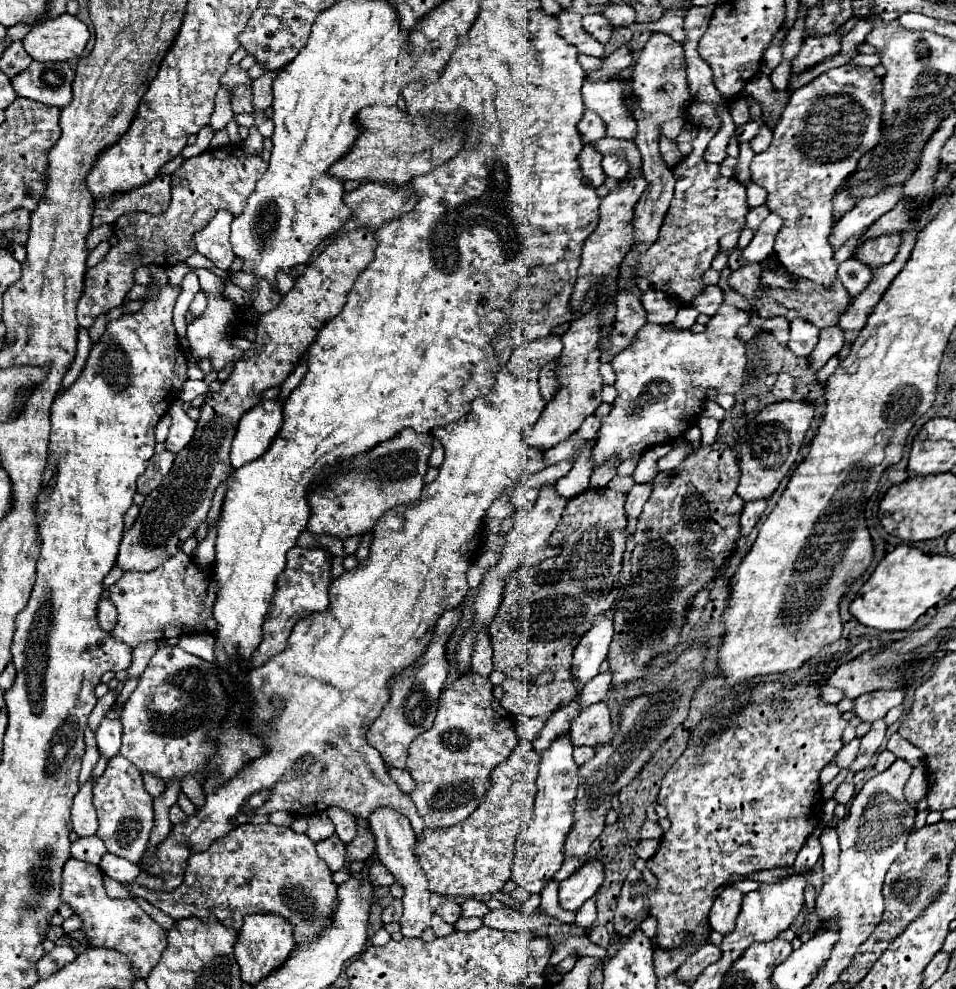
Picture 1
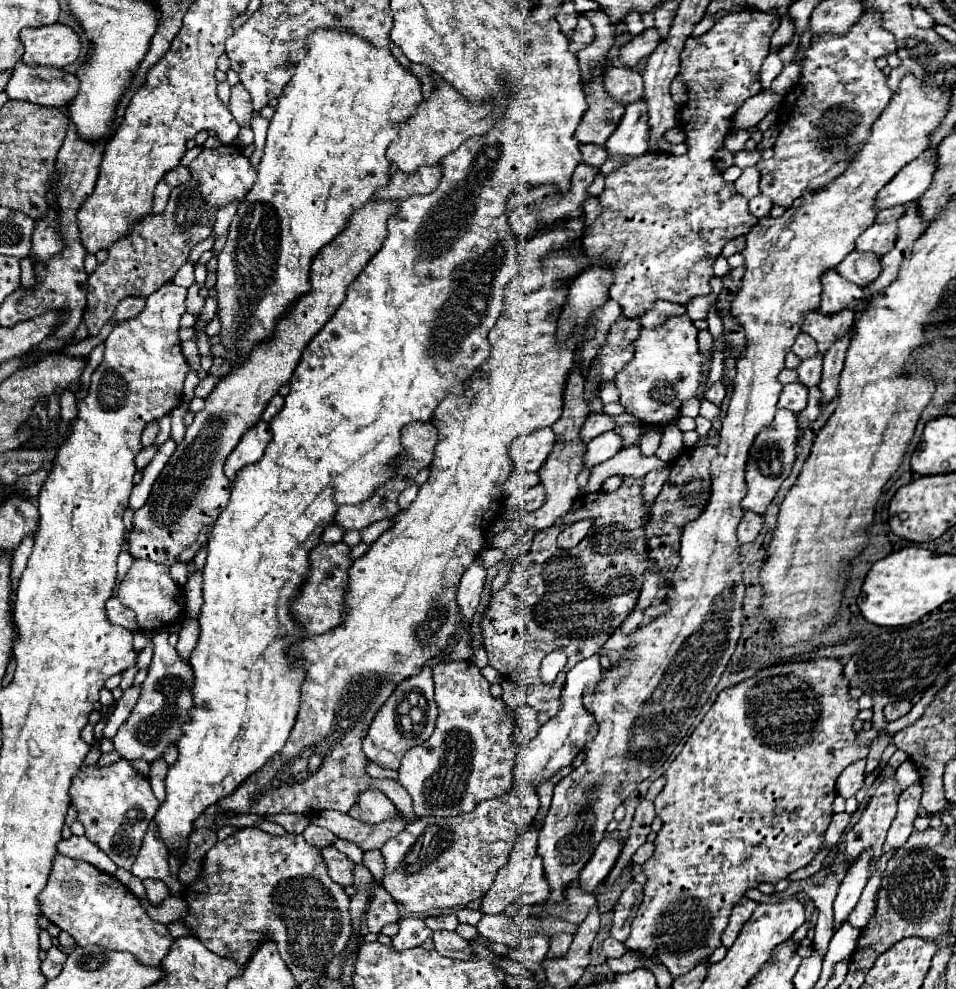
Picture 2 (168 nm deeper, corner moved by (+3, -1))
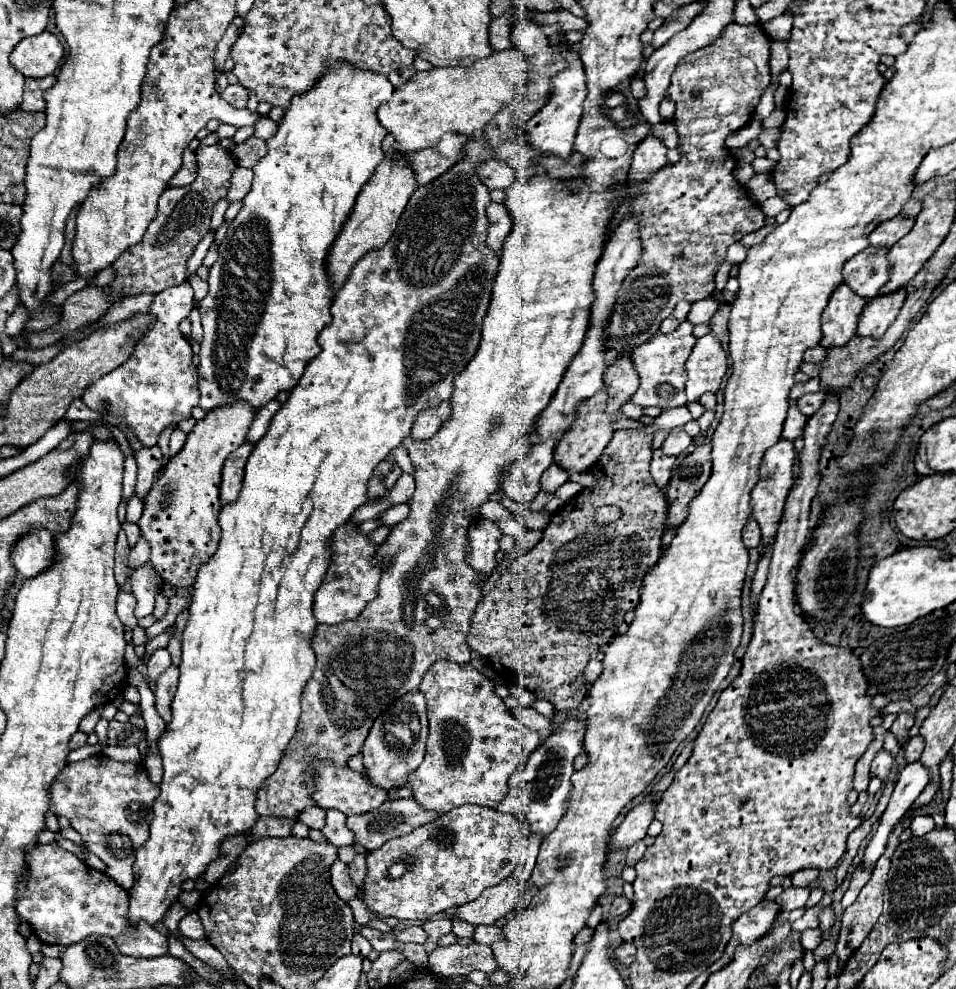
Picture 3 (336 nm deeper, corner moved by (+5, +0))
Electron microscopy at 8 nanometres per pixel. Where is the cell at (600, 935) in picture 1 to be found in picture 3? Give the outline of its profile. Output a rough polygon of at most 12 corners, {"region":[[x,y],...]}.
{"region":[[632,944],[614,950],[616,962],[630,966],[636,958]]}

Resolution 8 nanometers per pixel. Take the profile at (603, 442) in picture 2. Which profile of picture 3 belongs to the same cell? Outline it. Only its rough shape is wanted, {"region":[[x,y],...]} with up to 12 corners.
{"region":[[686,406],[670,408],[654,420],[654,424],[640,428],[656,432],[662,428],[684,426],[692,420]]}

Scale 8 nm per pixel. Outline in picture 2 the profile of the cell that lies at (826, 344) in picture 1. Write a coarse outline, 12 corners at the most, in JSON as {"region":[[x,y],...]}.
{"region":[[822,355],[800,361],[798,381],[804,387],[818,385]]}

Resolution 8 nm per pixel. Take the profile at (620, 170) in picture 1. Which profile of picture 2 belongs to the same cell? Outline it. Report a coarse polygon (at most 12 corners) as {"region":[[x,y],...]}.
{"region":[[646,103],[626,107],[606,141],[600,173],[610,175],[628,157],[646,153]]}

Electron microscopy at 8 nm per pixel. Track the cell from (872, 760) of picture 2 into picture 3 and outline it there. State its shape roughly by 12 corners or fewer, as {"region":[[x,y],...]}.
{"region":[[882,750],[872,762],[872,776],[886,782],[894,758]]}

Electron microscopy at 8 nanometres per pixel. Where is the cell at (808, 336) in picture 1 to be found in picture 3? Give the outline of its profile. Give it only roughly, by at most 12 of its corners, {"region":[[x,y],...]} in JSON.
{"region":[[822,346],[810,348],[804,354],[804,362],[820,364],[826,358]]}

